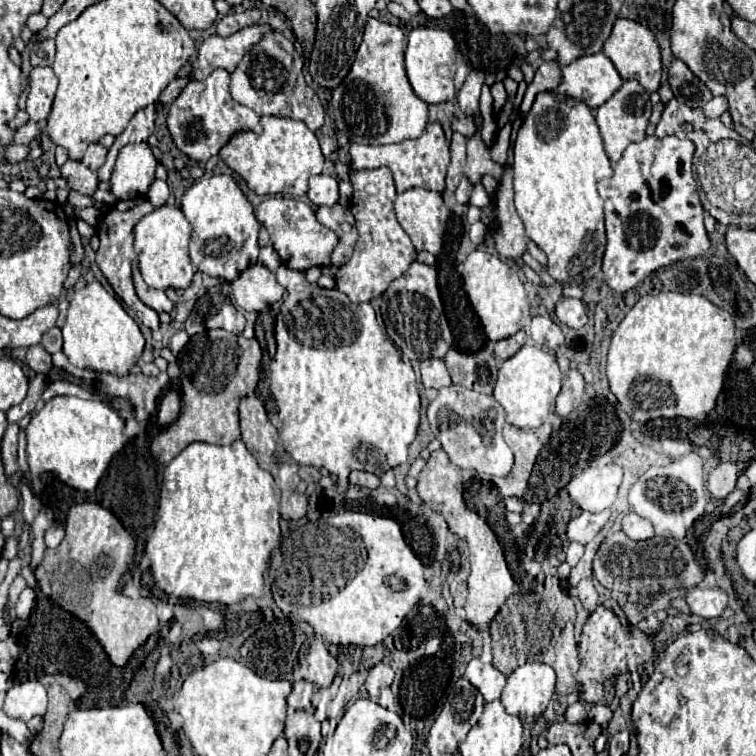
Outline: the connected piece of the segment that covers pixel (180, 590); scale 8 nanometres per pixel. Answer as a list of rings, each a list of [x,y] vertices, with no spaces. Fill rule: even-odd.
[[[234,441],[232,445],[210,445],[210,443],[192,443],[188,445],[180,455],[176,455],[172,459],[172,463],[164,469],[164,477],[162,479],[162,487],[160,491],[160,499],[158,501],[158,513],[156,513],[154,532],[148,541],[146,541],[145,553],[152,561],[152,575],[154,575],[154,583],[158,589],[162,589],[168,595],[176,595],[176,597],[190,597],[196,601],[204,601],[204,603],[222,603],[222,605],[232,605],[232,603],[240,603],[246,597],[262,597],[262,587],[264,587],[264,571],[268,567],[270,561],[270,553],[274,549],[274,545],[280,539],[280,495],[276,491],[274,479],[268,471],[260,469],[256,459],[252,457],[252,453],[246,449],[246,445],[242,441]]]

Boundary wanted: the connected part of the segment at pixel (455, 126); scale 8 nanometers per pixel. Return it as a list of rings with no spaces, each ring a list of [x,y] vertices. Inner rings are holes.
[[[466,117],[466,119],[462,119],[460,123],[452,123],[452,131],[458,131],[458,133],[462,133],[464,137],[470,137],[470,135],[476,131],[472,117]]]

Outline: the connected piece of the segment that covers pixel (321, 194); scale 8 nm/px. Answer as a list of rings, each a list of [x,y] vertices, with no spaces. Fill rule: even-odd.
[[[316,175],[310,179],[308,199],[314,205],[334,205],[338,201],[338,181],[330,175]]]

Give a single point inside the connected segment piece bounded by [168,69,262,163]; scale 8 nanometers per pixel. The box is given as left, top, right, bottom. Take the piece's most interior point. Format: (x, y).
(204, 118)

